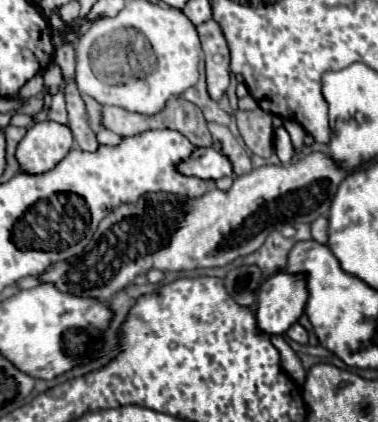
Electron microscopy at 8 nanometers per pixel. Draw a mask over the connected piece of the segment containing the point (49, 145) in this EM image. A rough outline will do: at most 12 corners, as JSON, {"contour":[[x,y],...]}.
{"contour":[[42,121],[16,149],[22,173],[54,169],[72,149],[66,125]]}

